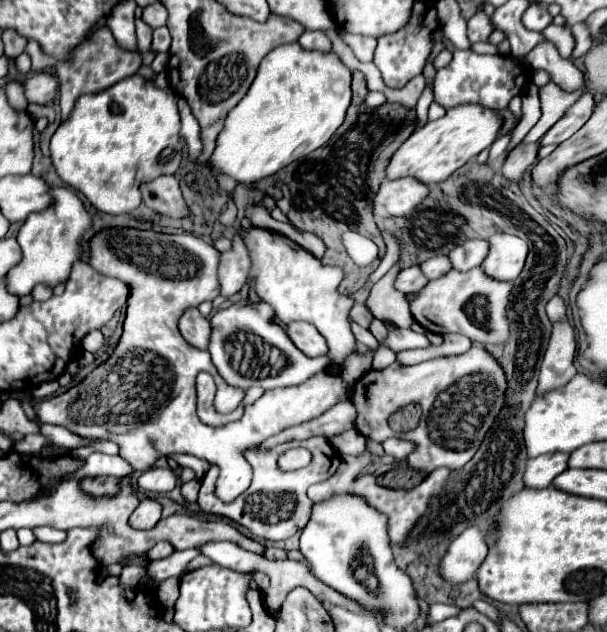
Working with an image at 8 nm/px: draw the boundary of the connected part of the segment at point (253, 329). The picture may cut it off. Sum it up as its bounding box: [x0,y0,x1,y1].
[210,299,330,389]

